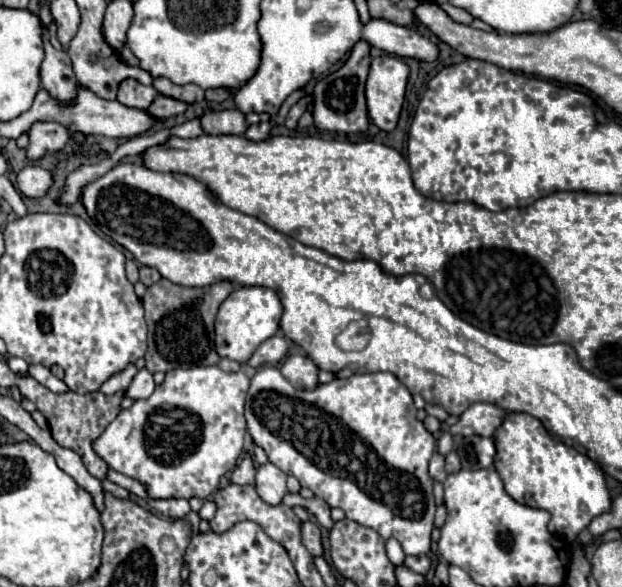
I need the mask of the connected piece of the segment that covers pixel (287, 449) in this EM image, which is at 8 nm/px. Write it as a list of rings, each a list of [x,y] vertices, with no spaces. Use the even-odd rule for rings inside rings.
[[[263,366],[251,378],[245,420],[251,440],[265,450],[269,462],[295,476],[303,488],[313,490],[331,508],[341,508],[349,520],[373,528],[385,540],[395,538],[407,556],[421,556],[431,550],[435,500],[427,464],[435,452],[435,438],[417,418],[411,392],[393,374],[353,374],[351,378],[333,378],[327,384],[317,384],[313,390],[299,390],[277,366]],[[353,458],[361,460],[361,470],[351,470]]]

